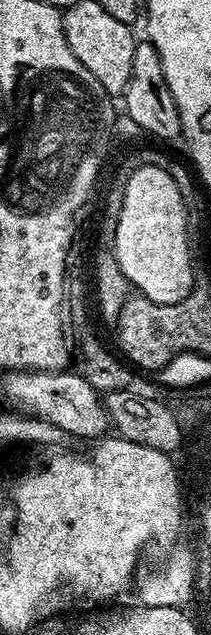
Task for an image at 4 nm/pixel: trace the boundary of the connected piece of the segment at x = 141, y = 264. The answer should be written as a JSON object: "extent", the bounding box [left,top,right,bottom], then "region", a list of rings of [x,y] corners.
{"extent":[114,163,194,306],"region":[[[141,163],[126,182],[122,214],[118,217],[114,241],[118,267],[139,295],[161,306],[177,304],[194,287],[188,247],[187,210],[174,178],[164,167]]]}

